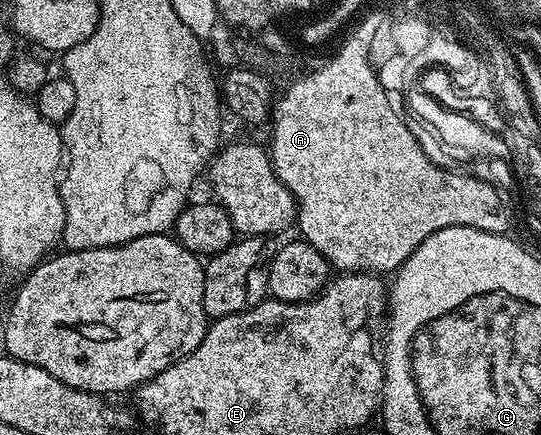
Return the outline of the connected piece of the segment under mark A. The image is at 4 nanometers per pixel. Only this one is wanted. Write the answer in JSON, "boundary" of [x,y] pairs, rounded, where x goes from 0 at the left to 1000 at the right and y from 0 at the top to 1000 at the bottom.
{"boundary":[[[697,168],[686,179],[677,179],[673,198],[569,198],[553,193],[529,218],[527,234],[514,251],[512,308],[508,310],[508,333],[495,347],[499,375],[506,379],[506,393],[514,411],[532,432],[532,441],[543,453],[547,476],[547,529],[553,529],[556,545],[591,589],[599,589],[612,614],[625,625],[686,625],[684,621],[715,621],[726,625],[769,579],[769,570],[799,533],[813,533],[813,524],[835,524],[837,520],[863,520],[865,524],[887,524],[895,533],[911,538],[935,538],[946,520],[946,457],[932,451],[926,434],[906,418],[896,418],[874,398],[852,400],[847,391],[823,391],[817,382],[808,382],[791,356],[780,347],[780,336],[773,329],[769,310],[758,301],[758,290],[736,264],[732,246],[721,237],[721,225],[713,218],[713,207],[706,200],[704,177]]]}

